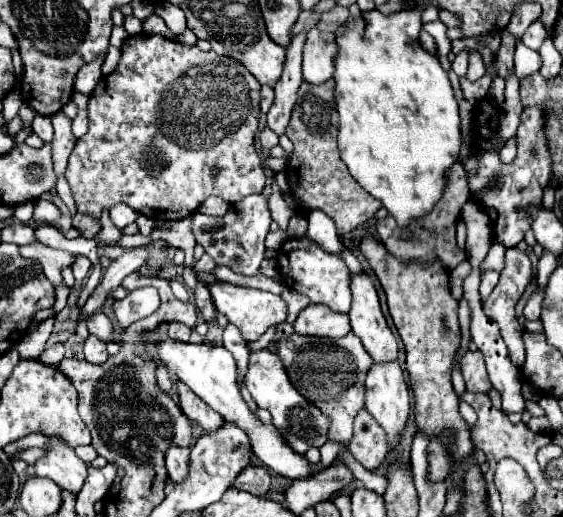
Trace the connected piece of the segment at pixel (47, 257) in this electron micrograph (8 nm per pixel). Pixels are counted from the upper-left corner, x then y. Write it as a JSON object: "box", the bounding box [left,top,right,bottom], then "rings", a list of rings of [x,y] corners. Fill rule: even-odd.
{"box":[20,242,74,284],"rings":[[[40,242],[22,246],[20,250],[22,250],[22,256],[24,256],[24,258],[38,258],[38,262],[40,262],[42,268],[44,268],[46,278],[48,278],[52,284],[64,284],[60,270],[62,270],[64,266],[70,266],[70,264],[74,262],[74,254],[64,252],[64,250],[48,248],[48,246],[40,244]]]}

